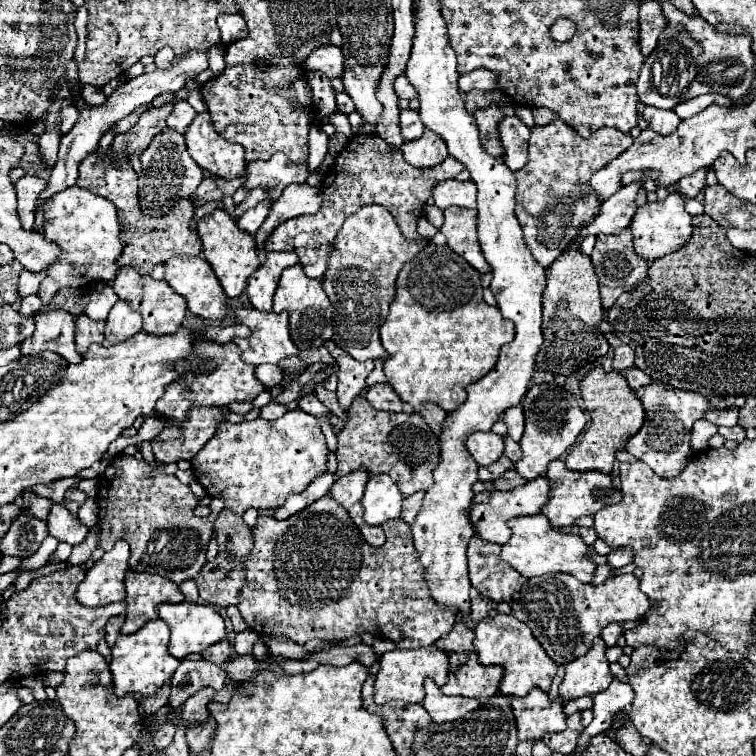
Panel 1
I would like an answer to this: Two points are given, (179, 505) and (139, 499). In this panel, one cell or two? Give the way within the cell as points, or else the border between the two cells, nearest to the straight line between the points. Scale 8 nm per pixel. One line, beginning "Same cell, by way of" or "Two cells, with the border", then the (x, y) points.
Same cell, by way of (161, 514)

